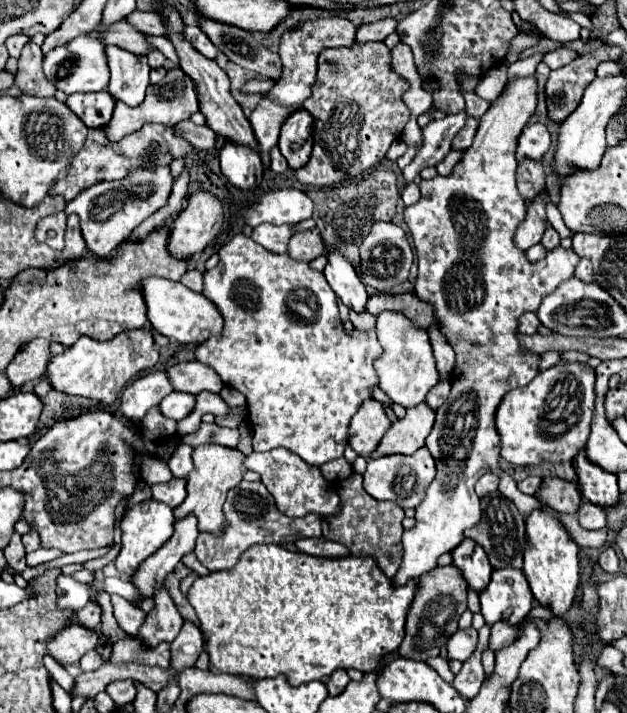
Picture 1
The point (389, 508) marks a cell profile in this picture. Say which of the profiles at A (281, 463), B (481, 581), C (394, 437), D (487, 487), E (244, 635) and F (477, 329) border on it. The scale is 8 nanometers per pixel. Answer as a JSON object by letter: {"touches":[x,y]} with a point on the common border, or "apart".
{"A":{"touches":[340,503]},"B":"apart","C":"apart","D":"apart","E":{"touches":[373,560]},"F":{"touches":[402,555]}}

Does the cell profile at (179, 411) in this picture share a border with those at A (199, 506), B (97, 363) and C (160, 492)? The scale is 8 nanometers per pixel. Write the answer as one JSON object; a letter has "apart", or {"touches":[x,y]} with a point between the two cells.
{"A":"apart","B":"apart","C":"apart"}

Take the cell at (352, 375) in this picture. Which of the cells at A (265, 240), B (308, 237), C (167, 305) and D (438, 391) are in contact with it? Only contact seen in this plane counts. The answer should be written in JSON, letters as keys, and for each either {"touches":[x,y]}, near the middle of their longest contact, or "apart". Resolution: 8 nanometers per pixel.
{"A":{"touches":[265,248]},"B":{"touches":[295,259]},"C":{"touches":[221,316]},"D":"apart"}

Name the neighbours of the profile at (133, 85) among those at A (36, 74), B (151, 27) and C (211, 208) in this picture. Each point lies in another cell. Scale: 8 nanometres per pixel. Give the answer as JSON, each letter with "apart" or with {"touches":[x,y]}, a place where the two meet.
{"A":"apart","B":"apart","C":"apart"}

